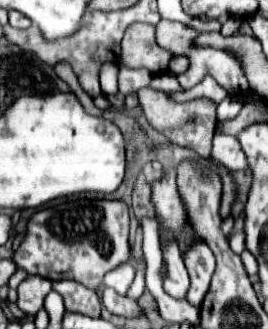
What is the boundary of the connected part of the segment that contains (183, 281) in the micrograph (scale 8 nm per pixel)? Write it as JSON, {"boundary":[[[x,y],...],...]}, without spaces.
{"boundary":[[[176,243],[164,249],[164,261],[166,261],[164,291],[176,299],[184,299],[190,287],[190,277],[186,273],[186,267],[184,267],[184,261]]]}

